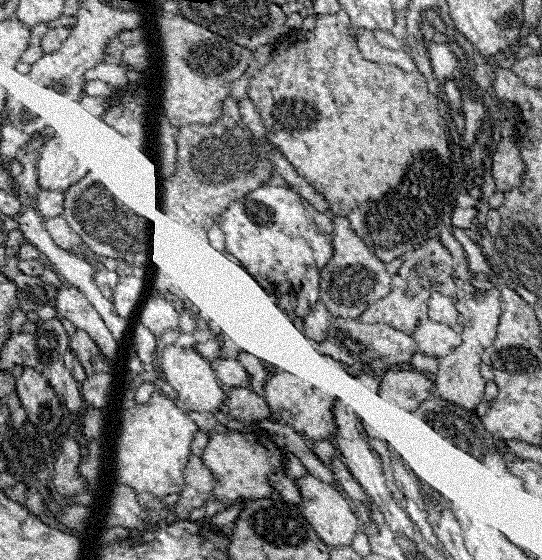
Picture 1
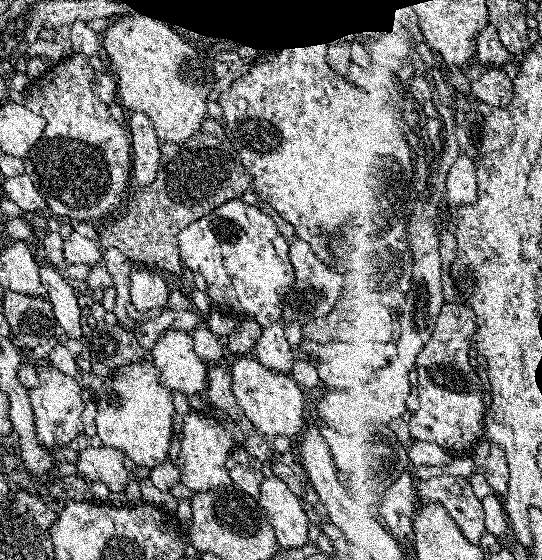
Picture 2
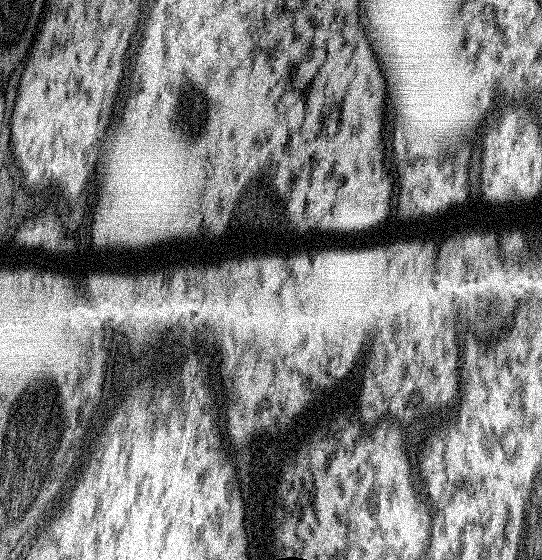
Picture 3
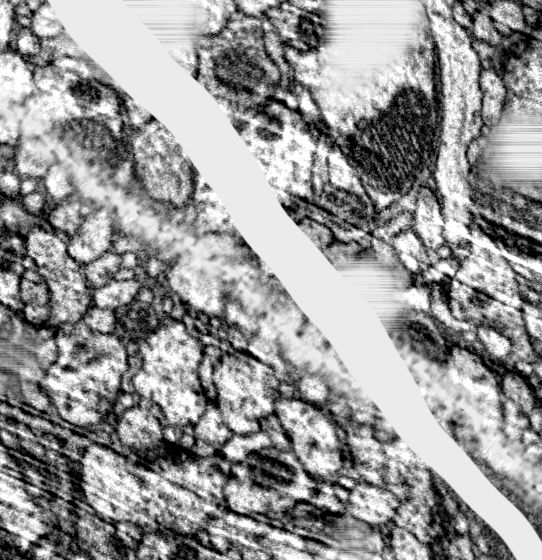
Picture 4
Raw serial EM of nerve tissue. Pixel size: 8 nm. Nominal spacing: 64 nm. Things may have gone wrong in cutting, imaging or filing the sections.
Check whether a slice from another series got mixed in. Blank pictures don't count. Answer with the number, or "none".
3

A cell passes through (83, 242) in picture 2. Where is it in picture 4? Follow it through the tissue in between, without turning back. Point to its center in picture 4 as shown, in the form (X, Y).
(95, 238)

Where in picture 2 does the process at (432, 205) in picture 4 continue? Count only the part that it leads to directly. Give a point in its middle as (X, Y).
(375, 326)

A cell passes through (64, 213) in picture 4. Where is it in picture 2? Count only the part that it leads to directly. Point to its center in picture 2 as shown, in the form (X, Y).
(54, 243)

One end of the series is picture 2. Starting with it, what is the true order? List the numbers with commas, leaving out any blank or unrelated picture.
2, 1, 4

